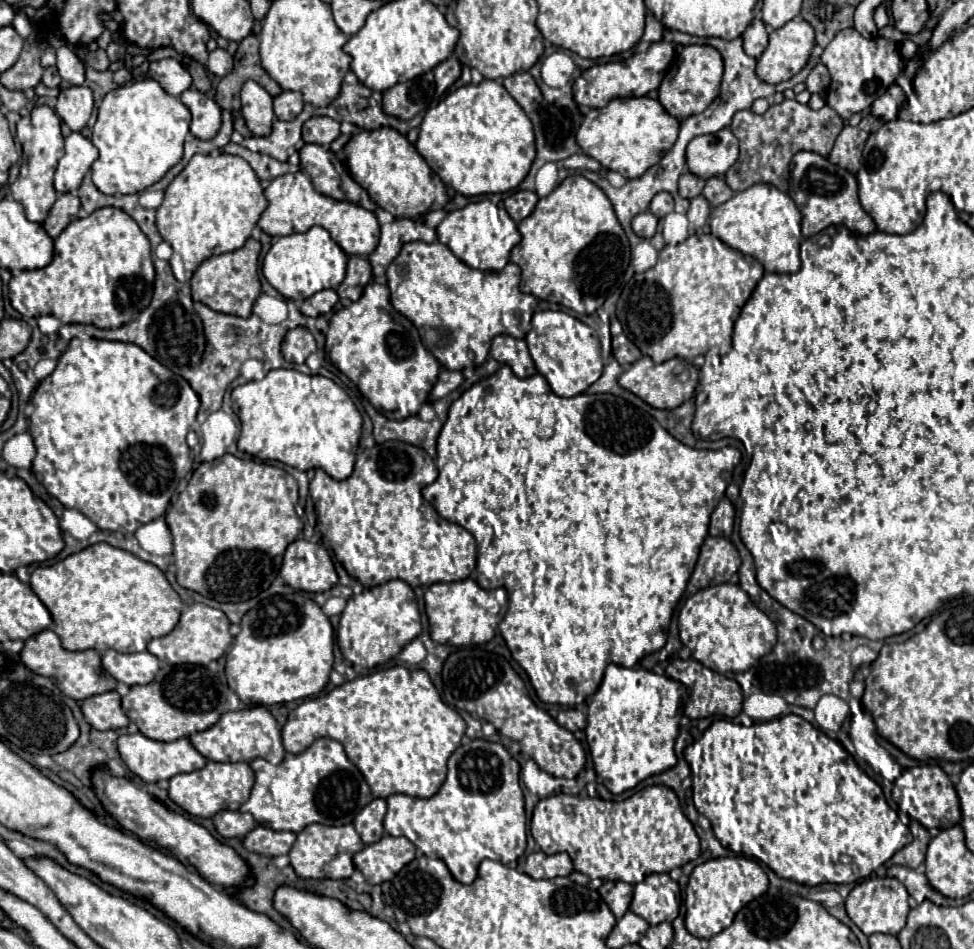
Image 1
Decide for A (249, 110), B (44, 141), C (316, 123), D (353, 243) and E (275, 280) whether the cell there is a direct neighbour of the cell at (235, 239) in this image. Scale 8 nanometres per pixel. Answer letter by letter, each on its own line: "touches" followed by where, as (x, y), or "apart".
A: apart
B: apart
C: apart
D: touches (264, 210)
E: apart

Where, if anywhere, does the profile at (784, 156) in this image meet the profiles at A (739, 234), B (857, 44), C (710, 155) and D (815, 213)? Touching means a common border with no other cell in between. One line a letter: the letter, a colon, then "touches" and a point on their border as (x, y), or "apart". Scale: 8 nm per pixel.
A: touches (763, 183)
B: touches (835, 111)
C: touches (739, 148)
D: touches (792, 158)

